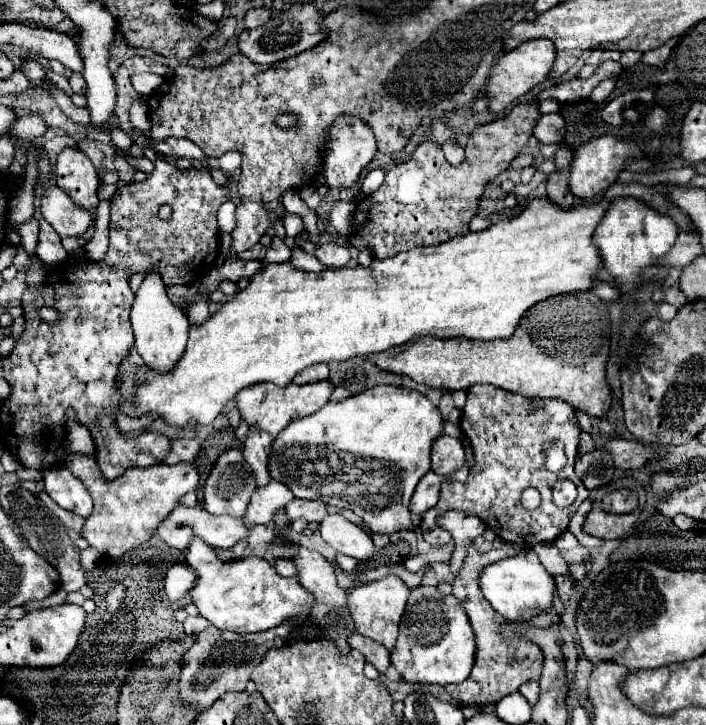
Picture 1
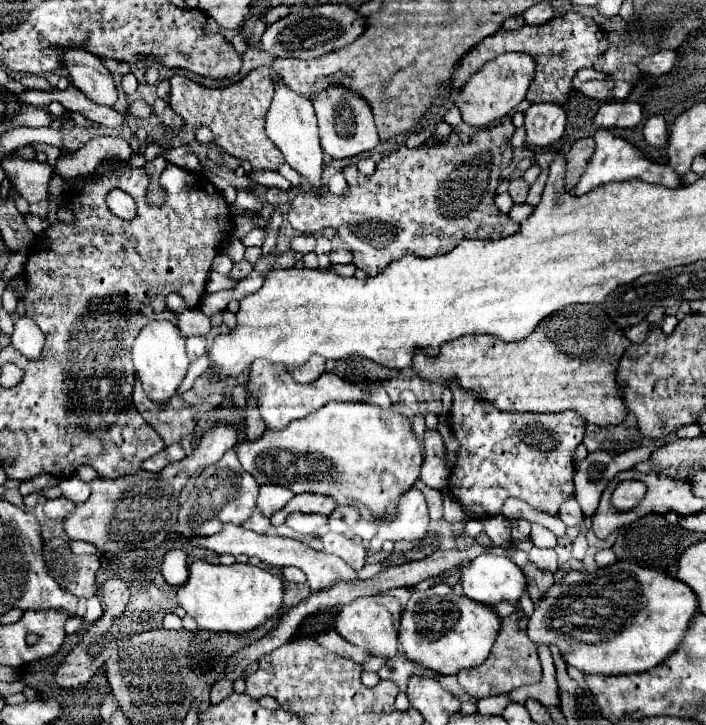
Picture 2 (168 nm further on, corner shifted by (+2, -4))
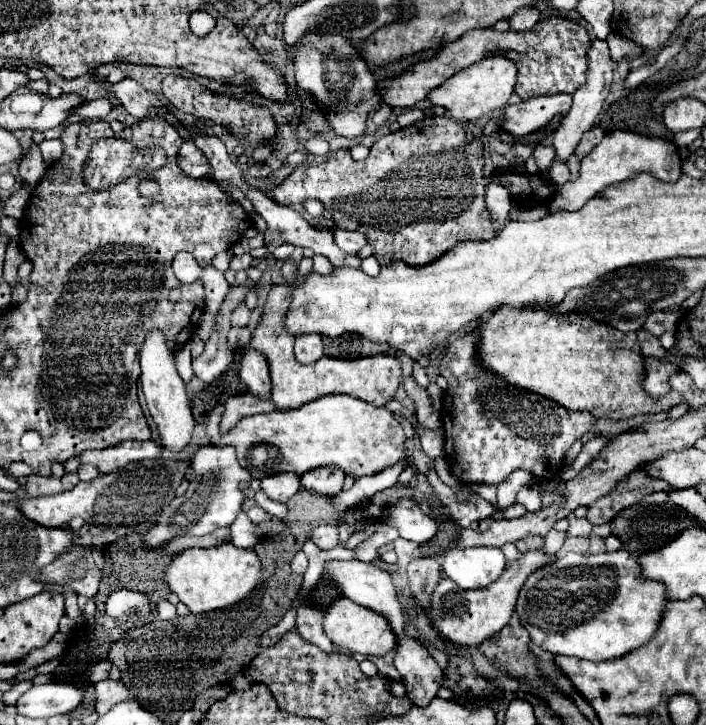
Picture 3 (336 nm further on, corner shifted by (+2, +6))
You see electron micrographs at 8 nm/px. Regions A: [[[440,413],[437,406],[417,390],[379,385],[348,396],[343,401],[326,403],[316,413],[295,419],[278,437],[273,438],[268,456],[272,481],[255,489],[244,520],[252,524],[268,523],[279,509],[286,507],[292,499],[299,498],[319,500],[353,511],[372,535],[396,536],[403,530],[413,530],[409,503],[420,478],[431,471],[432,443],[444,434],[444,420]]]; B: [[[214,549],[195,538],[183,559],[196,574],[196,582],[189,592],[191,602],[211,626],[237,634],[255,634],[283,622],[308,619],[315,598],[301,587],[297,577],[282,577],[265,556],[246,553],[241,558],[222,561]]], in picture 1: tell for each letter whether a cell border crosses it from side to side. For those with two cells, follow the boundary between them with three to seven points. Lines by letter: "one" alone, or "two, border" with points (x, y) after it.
A: two, border (272, 480), (283, 482), (295, 497)
B: one

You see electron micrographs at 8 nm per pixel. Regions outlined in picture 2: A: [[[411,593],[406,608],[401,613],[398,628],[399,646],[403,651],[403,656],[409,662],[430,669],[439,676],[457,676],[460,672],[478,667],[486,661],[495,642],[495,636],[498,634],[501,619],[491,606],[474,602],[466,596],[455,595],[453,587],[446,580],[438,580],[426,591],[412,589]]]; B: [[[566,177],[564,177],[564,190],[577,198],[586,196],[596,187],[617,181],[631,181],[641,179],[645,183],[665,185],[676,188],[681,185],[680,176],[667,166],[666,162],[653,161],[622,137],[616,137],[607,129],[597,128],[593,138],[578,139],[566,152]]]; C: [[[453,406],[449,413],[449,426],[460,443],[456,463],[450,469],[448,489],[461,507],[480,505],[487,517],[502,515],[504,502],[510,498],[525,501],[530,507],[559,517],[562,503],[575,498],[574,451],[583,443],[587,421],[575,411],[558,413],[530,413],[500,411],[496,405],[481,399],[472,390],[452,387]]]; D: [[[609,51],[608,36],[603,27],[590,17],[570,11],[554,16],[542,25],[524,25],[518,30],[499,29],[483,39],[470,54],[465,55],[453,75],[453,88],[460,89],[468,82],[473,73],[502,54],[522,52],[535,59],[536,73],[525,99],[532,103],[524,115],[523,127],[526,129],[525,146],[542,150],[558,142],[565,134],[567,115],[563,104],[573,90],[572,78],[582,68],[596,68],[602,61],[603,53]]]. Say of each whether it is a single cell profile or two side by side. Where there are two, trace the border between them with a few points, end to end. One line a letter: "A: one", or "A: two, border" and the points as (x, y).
A: one
B: two, border (593, 138), (593, 152), (572, 192)
C: one
D: two, border (532, 104), (534, 102), (556, 102), (562, 106)

